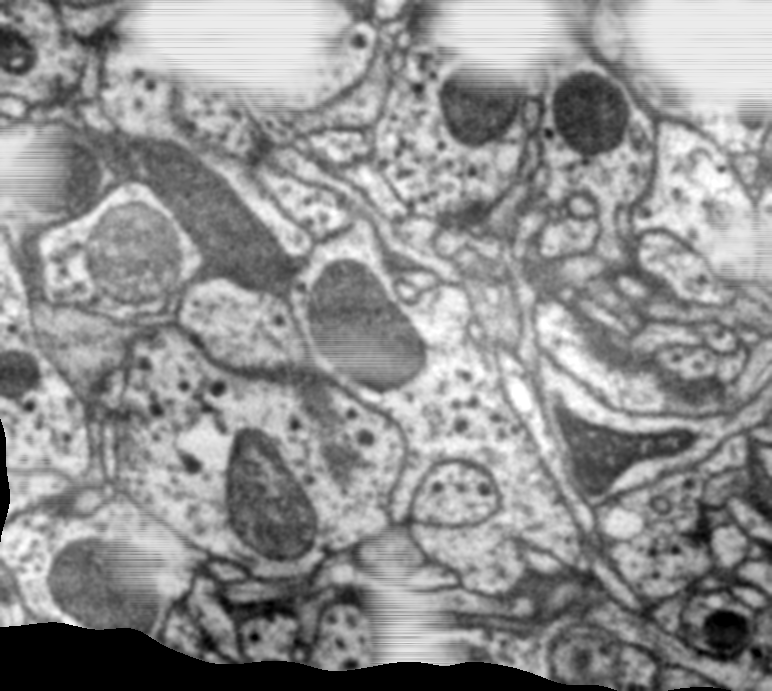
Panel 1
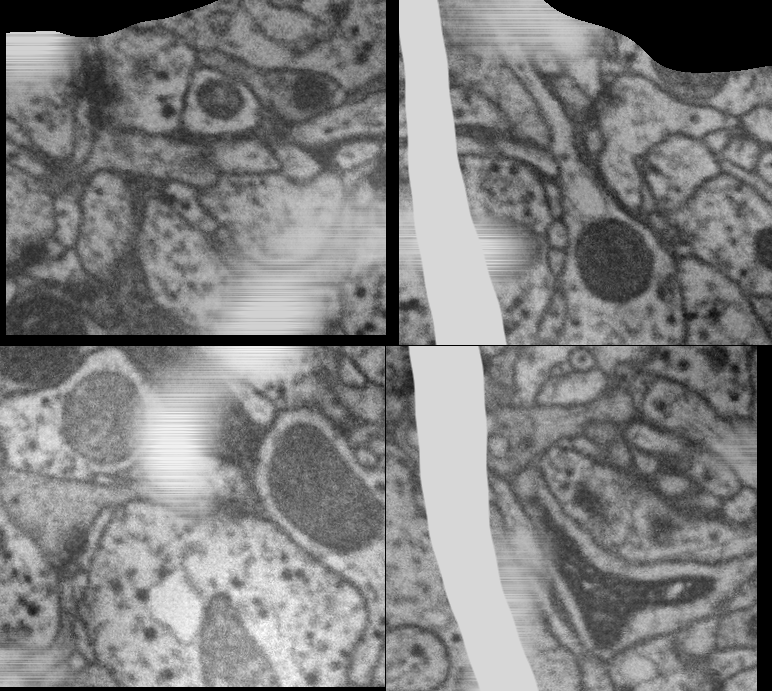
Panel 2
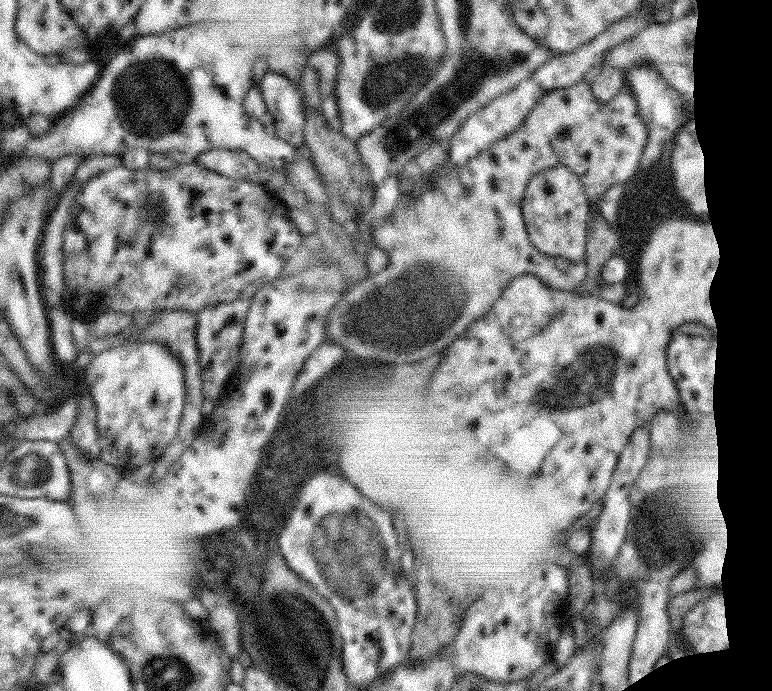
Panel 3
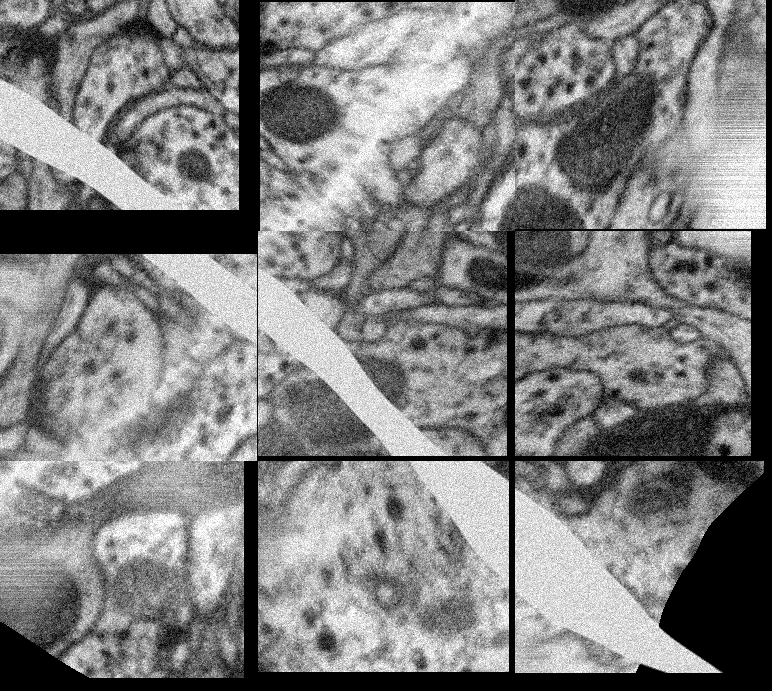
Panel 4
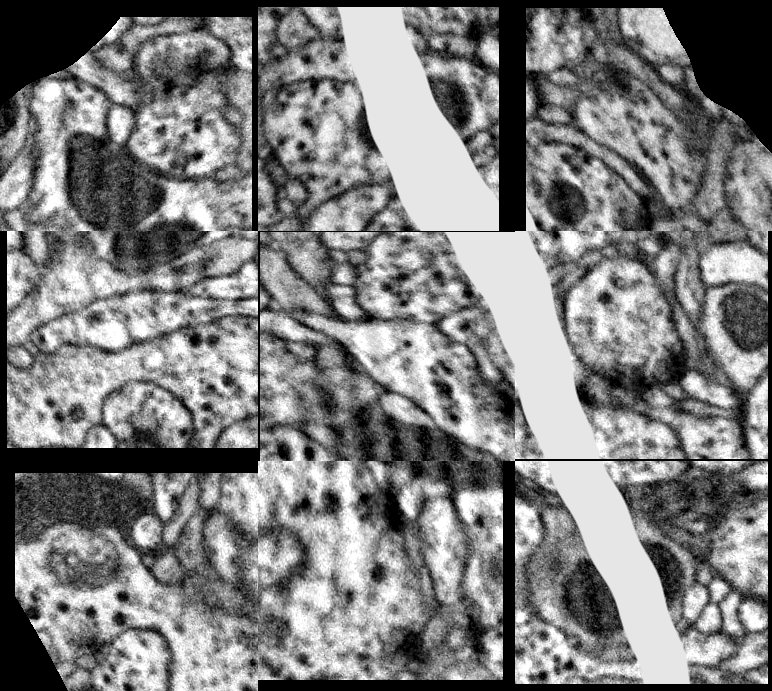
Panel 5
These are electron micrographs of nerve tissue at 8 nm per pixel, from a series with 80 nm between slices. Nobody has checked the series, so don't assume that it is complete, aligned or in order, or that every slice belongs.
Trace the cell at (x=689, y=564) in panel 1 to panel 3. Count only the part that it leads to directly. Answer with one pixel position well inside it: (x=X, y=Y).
(x=567, y=15)

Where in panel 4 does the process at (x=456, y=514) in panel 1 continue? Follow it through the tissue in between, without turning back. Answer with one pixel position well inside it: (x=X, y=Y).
(x=543, y=402)

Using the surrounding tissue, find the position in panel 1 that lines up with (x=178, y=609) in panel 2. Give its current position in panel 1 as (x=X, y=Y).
(x=208, y=444)

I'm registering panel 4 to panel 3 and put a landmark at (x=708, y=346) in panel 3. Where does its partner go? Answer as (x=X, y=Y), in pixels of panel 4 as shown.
(x=588, y=661)

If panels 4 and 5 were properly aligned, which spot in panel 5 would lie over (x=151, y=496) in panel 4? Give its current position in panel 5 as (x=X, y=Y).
(x=486, y=482)

